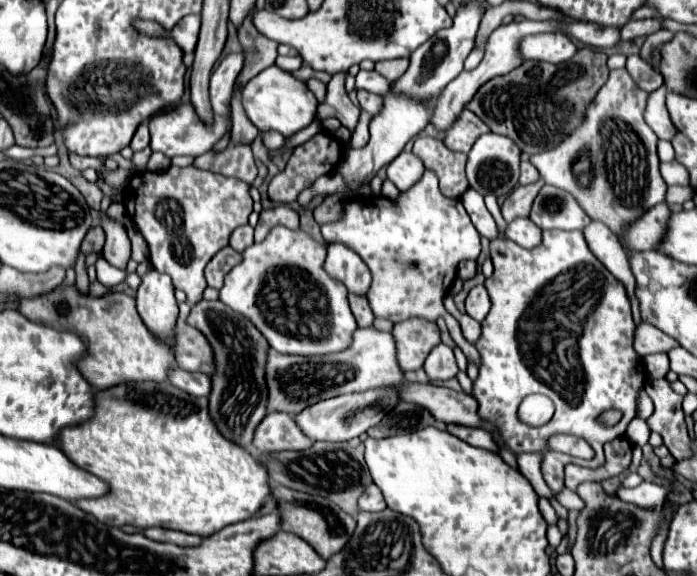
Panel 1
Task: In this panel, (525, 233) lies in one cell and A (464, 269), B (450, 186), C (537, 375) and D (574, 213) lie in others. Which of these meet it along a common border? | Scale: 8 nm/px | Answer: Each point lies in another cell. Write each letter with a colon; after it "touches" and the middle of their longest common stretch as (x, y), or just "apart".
A: apart
B: apart
C: touches (523, 246)
D: touches (535, 223)

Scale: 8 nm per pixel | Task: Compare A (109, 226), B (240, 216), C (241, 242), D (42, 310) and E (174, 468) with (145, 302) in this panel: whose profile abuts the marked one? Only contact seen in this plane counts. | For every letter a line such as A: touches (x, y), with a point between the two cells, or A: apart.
A: apart
B: touches (165, 274)
C: apart
D: touches (147, 327)
E: apart

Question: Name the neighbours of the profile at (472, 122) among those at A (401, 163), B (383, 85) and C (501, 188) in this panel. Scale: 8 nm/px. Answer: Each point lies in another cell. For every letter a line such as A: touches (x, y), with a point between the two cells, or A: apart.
A: apart
B: apart
C: touches (477, 139)

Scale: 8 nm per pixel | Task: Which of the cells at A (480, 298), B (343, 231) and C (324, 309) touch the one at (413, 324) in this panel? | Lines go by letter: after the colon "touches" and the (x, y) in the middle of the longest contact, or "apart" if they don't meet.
A: apart
B: touches (418, 317)
C: apart

